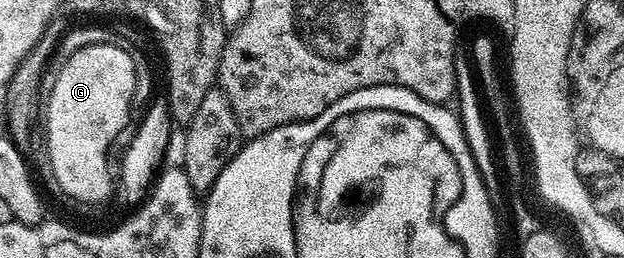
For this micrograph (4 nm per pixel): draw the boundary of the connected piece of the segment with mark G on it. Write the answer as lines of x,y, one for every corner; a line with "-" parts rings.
89,45
72,54
59,70
55,88
43,112
43,144
49,154
53,180
73,200
81,204
101,204
115,192
115,180
109,177
109,143
120,137
120,130
131,120
132,95
136,72
133,53
117,45

